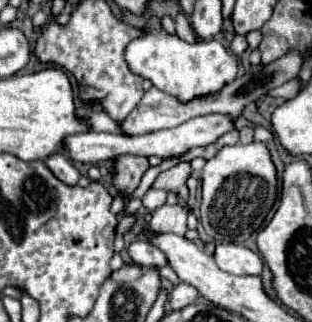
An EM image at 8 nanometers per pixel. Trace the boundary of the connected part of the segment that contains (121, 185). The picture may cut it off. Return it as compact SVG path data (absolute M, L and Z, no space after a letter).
M121 156L121 160L115 160L115 168L117 168L113 176L115 188L119 192L133 194L135 188L139 186L141 176L149 168L149 162L147 158L139 158L139 156Z

